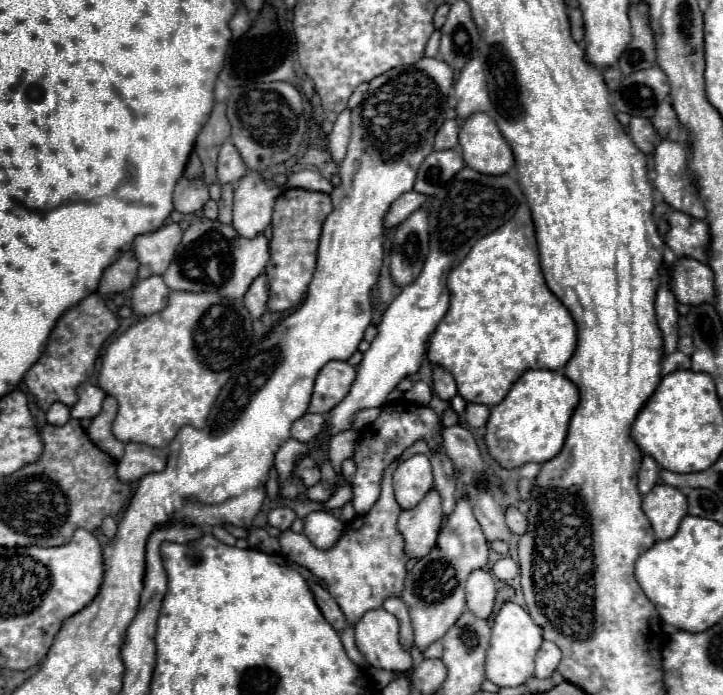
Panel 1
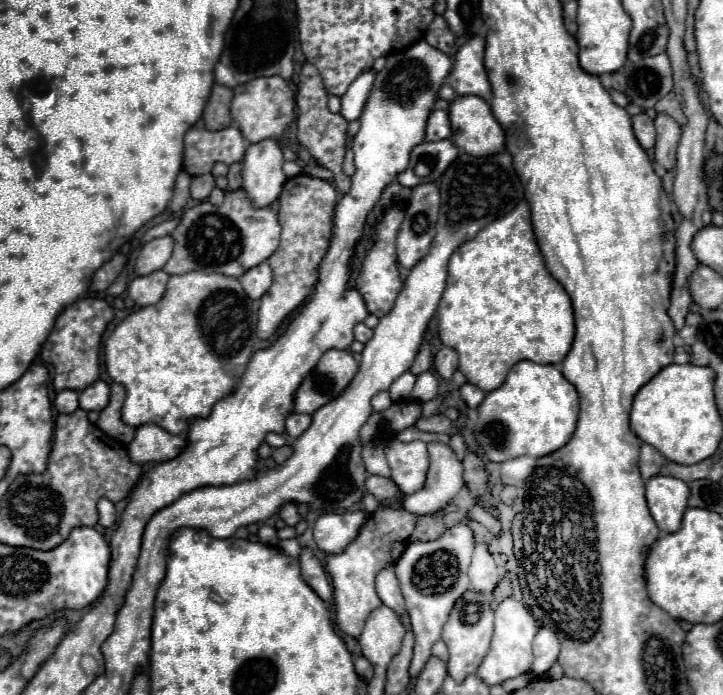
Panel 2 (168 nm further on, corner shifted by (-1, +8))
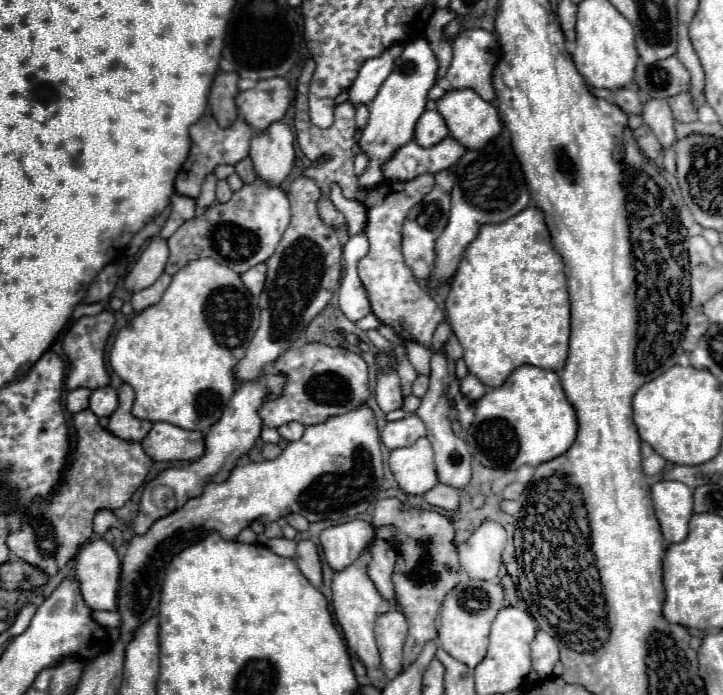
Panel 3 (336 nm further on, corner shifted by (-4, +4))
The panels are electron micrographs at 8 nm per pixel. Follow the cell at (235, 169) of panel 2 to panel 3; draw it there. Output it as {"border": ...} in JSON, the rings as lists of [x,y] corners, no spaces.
{"border":[[[243,159],[243,161],[239,161],[237,165],[235,165],[235,173],[241,177],[241,181],[243,183],[253,183],[257,177],[255,177],[255,173],[253,173],[253,165],[251,165],[251,161],[249,159]]]}

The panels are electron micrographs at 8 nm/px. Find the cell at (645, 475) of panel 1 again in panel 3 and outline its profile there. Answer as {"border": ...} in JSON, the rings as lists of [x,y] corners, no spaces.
{"border":[[[642,442],[641,444],[641,455],[642,455],[642,467],[643,471],[645,471],[645,475],[659,475],[661,471],[663,471],[663,467],[665,467],[665,459],[663,457],[659,457],[653,449],[651,449],[651,445],[647,445],[647,443]]]}

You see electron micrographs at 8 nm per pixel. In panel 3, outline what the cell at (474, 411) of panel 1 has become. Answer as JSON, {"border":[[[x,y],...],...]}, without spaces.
{"border":[[[467,375],[463,381],[461,381],[461,393],[465,397],[469,397],[471,401],[479,401],[479,397],[483,397],[487,393],[487,387],[473,375]]]}

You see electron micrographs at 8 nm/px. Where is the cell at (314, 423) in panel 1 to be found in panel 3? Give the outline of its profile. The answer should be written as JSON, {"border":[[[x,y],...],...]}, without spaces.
{"border":[[[287,423],[287,425],[281,425],[277,431],[279,431],[279,435],[281,435],[285,441],[297,441],[297,439],[303,437],[305,425],[301,425],[301,423]]]}

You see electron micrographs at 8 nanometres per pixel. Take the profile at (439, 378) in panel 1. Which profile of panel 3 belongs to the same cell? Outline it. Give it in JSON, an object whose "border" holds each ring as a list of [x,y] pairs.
{"border":[[[451,335],[451,337],[447,339],[447,343],[443,345],[443,353],[445,353],[445,357],[447,357],[449,361],[457,361],[457,359],[463,357],[463,349],[461,349],[461,345],[459,345],[459,341],[457,341],[455,335]]]}

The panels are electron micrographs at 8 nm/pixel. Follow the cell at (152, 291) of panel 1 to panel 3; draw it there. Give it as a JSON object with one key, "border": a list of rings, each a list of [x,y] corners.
{"border":[[[163,273],[151,287],[133,293],[133,297],[131,297],[133,309],[139,313],[139,311],[143,311],[143,309],[147,309],[147,307],[151,307],[155,303],[159,303],[159,299],[165,293],[165,289],[169,287],[169,283],[171,283],[171,275]]]}

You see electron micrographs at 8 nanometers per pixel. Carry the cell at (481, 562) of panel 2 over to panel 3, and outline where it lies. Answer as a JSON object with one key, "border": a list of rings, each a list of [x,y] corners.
{"border":[[[485,521],[465,543],[457,545],[461,569],[479,581],[497,581],[501,571],[501,553],[505,547],[505,529],[499,523]]]}

